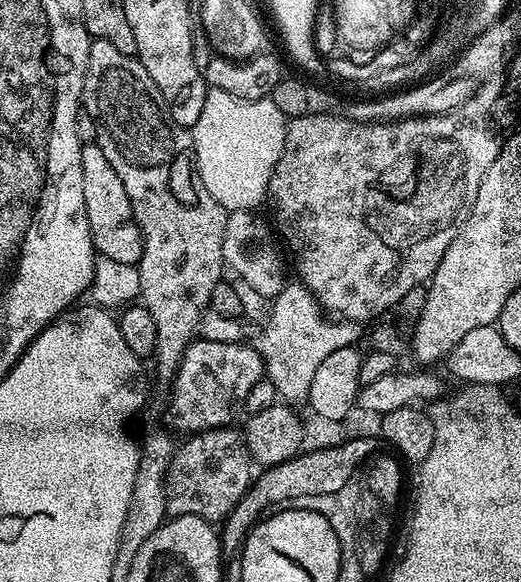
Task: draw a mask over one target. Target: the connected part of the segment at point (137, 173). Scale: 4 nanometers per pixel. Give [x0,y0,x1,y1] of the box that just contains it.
[82,39,227,380]

